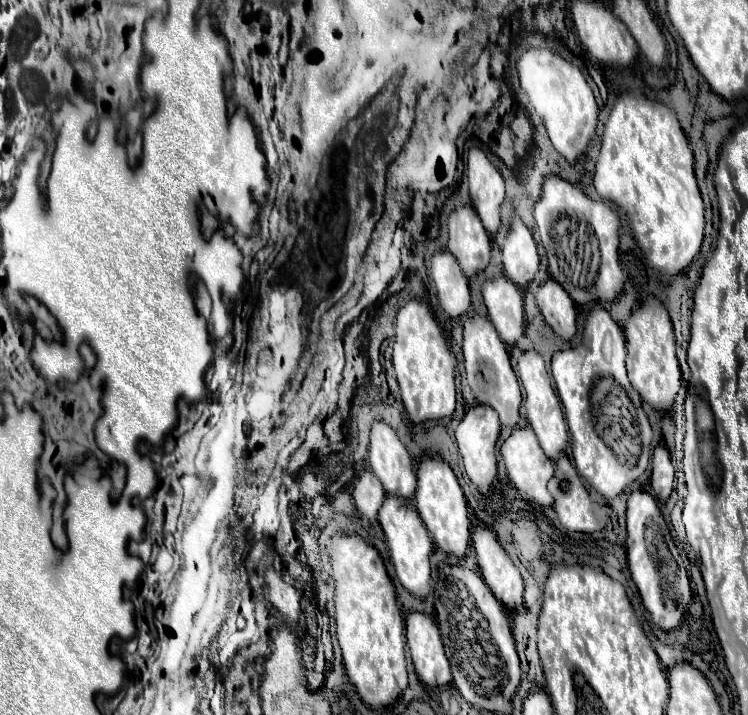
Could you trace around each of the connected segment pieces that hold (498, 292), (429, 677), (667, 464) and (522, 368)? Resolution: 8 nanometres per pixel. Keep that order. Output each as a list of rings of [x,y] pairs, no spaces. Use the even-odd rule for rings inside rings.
[[[500,275],[488,279],[482,285],[484,303],[488,307],[488,317],[494,323],[500,339],[506,345],[514,345],[524,333],[524,299],[518,285],[508,277]]]
[[[412,611],[406,615],[406,641],[418,677],[426,685],[446,685],[452,681],[440,629],[430,615]]]
[[[660,443],[652,455],[650,487],[654,491],[654,497],[658,501],[666,501],[674,489],[674,481],[676,481],[676,469],[672,465],[670,451],[664,447],[664,443]]]
[[[530,349],[530,351],[524,351],[518,359],[518,377],[526,389],[526,417],[528,417],[528,423],[532,425],[538,441],[540,441],[540,447],[544,449],[544,453],[556,461],[556,457],[566,449],[566,443],[568,443],[568,427],[566,427],[566,419],[564,419],[564,411],[562,411],[562,403],[560,399],[556,397],[556,391],[552,387],[552,381],[550,381],[550,375],[546,371],[546,365],[544,365],[544,359],[542,355],[536,351],[536,349]]]

